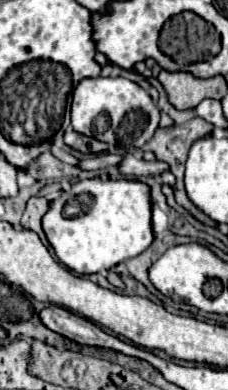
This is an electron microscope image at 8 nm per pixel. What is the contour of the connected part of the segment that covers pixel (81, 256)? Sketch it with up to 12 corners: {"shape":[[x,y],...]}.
{"shape":[[83,179],[51,201],[43,231],[79,275],[153,241],[151,189]]}

